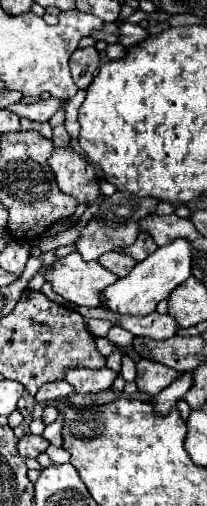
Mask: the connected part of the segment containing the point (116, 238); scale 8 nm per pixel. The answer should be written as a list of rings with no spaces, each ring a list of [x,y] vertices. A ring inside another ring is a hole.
[[[116,191],[112,197],[108,197],[106,201],[102,201],[102,205],[98,207],[98,211],[92,215],[92,219],[86,223],[86,227],[80,231],[78,241],[74,243],[76,251],[86,259],[98,259],[100,255],[108,253],[108,251],[120,251],[126,249],[130,245],[134,245],[136,237],[138,237],[138,221],[146,215],[150,215],[154,211],[158,201],[150,199],[150,197],[136,197],[130,195],[128,191]]]

